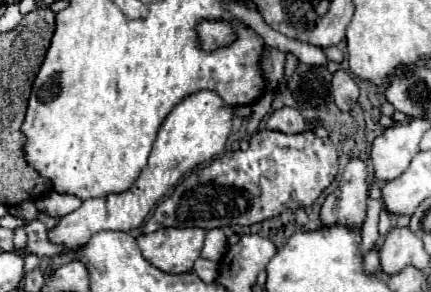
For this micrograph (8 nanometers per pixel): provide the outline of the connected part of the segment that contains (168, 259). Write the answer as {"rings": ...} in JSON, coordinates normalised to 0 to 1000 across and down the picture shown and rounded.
{"rings":[[[385,781],[320,808],[329,877],[394,938],[441,932],[469,863],[478,795],[469,781]]]}

